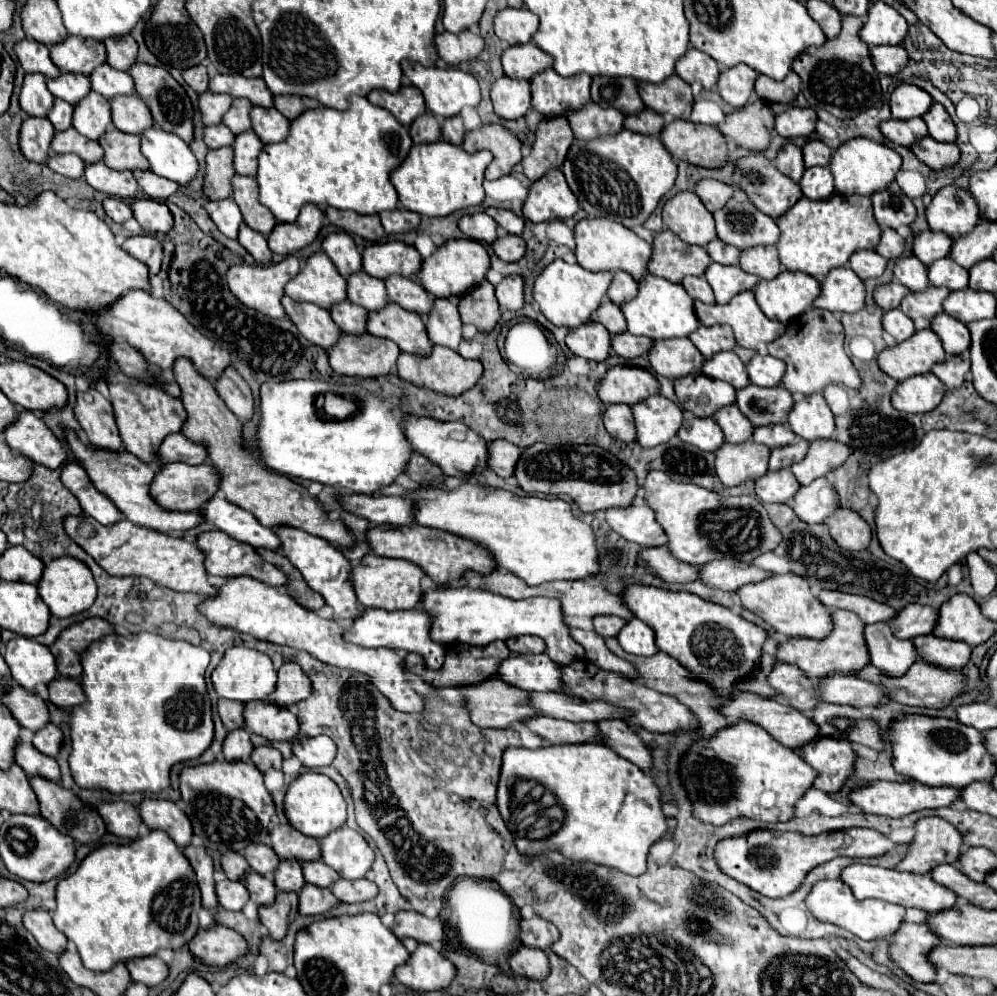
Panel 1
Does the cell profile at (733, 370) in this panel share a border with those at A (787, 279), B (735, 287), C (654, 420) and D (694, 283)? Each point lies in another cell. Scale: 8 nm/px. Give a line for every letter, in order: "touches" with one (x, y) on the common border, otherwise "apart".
A: apart
B: apart
C: apart
D: apart

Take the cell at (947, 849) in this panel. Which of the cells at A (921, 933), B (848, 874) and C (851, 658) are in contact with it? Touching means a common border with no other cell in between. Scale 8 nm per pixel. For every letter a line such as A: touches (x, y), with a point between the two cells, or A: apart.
A: apart
B: touches (911, 871)
C: apart

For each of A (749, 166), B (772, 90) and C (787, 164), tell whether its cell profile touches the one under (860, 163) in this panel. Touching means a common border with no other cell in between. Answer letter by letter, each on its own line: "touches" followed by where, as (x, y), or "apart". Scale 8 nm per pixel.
A: apart
B: apart
C: apart

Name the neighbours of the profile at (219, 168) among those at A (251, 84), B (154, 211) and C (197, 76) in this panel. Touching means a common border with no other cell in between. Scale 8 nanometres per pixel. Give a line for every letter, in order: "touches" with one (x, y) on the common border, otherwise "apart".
A: apart
B: apart
C: apart

